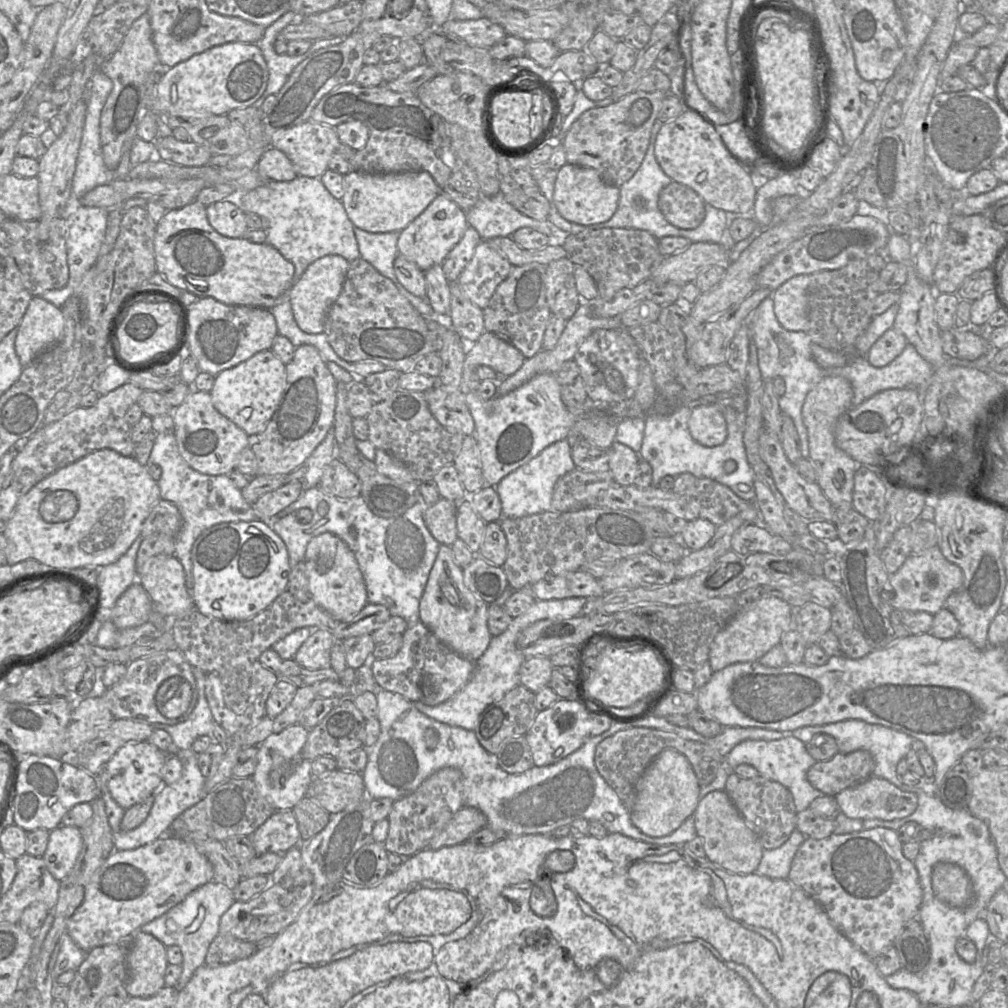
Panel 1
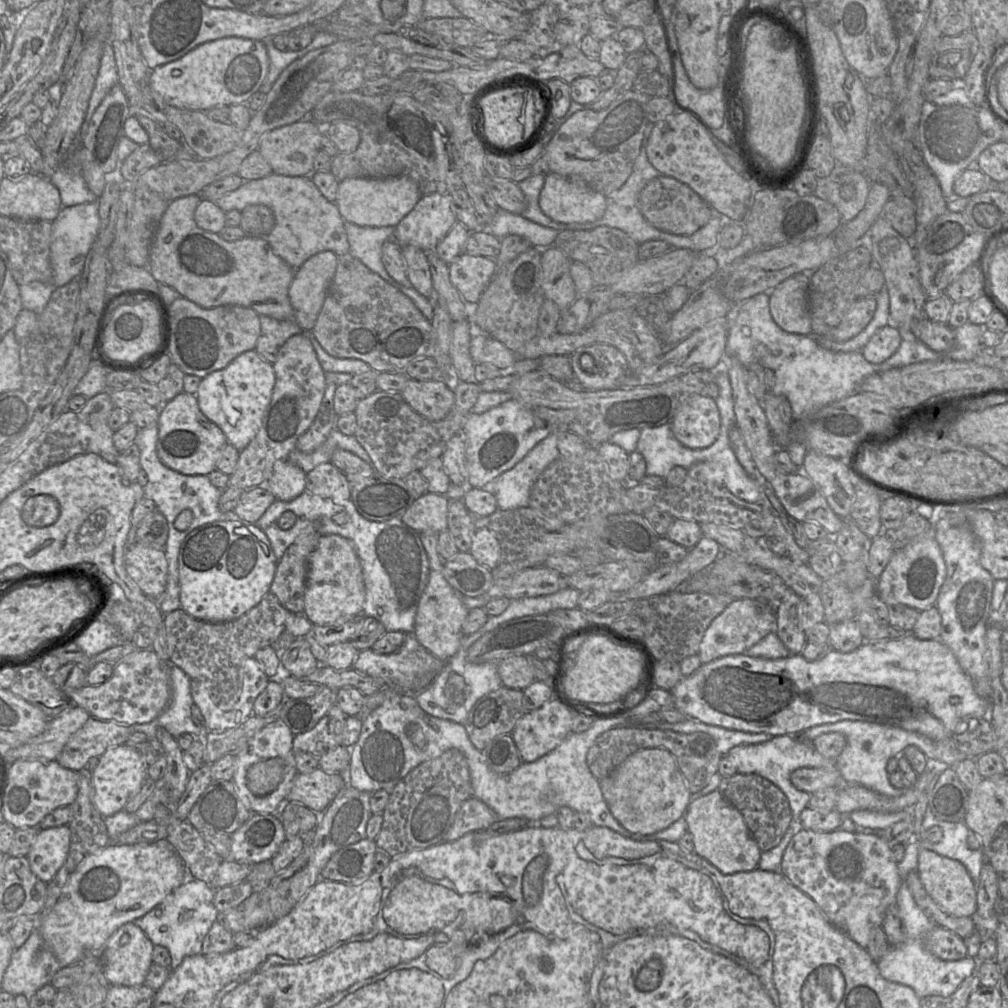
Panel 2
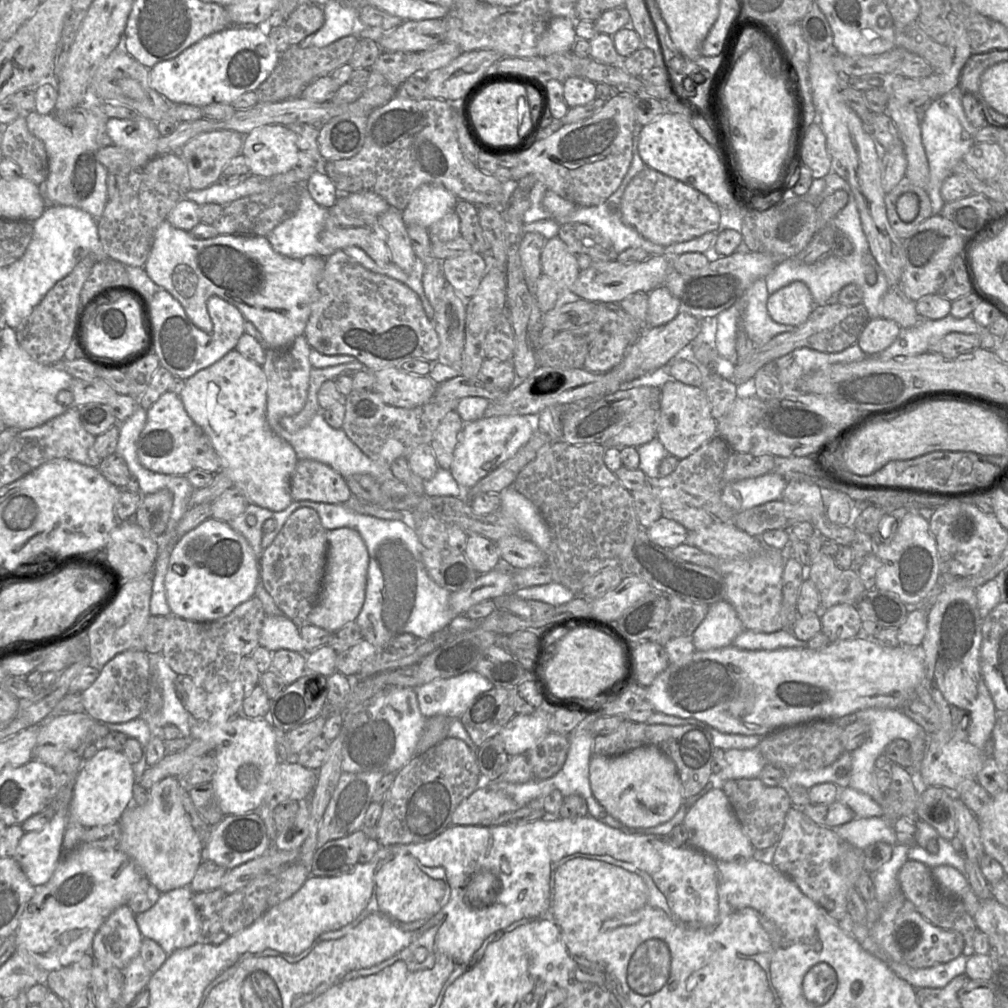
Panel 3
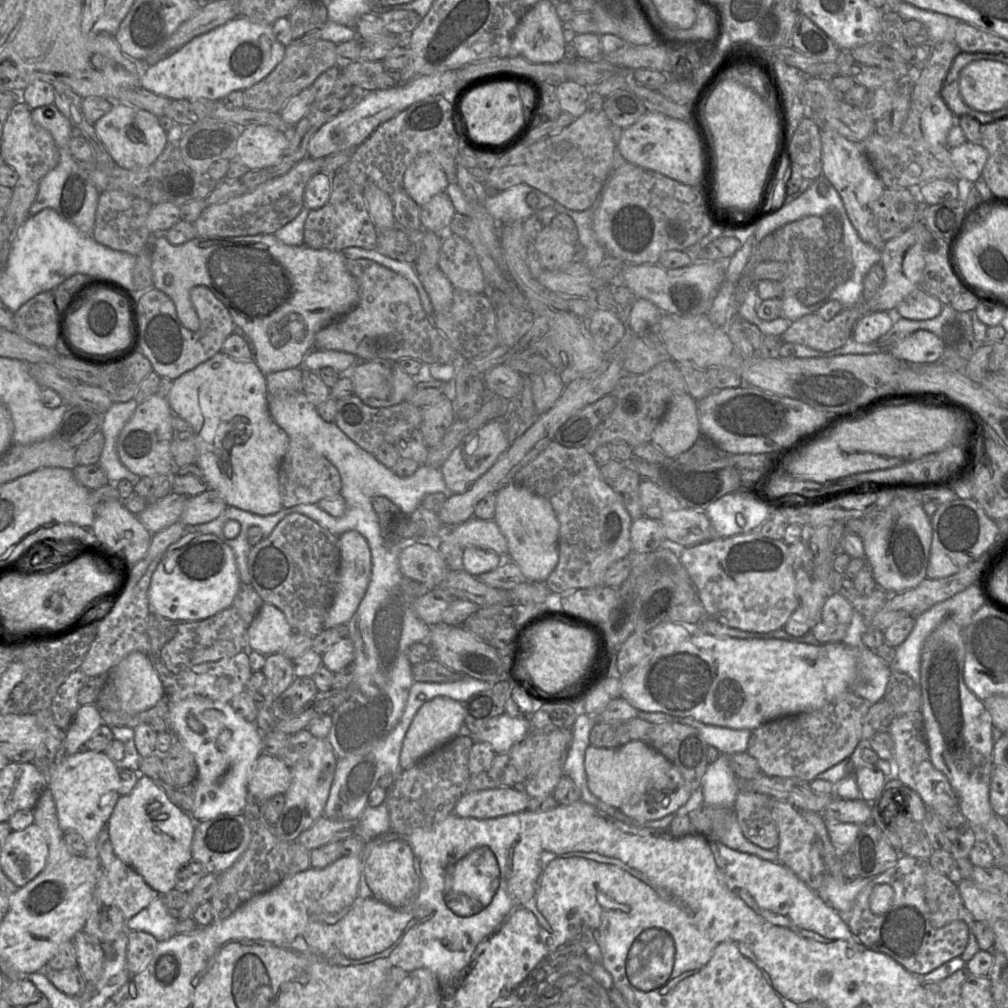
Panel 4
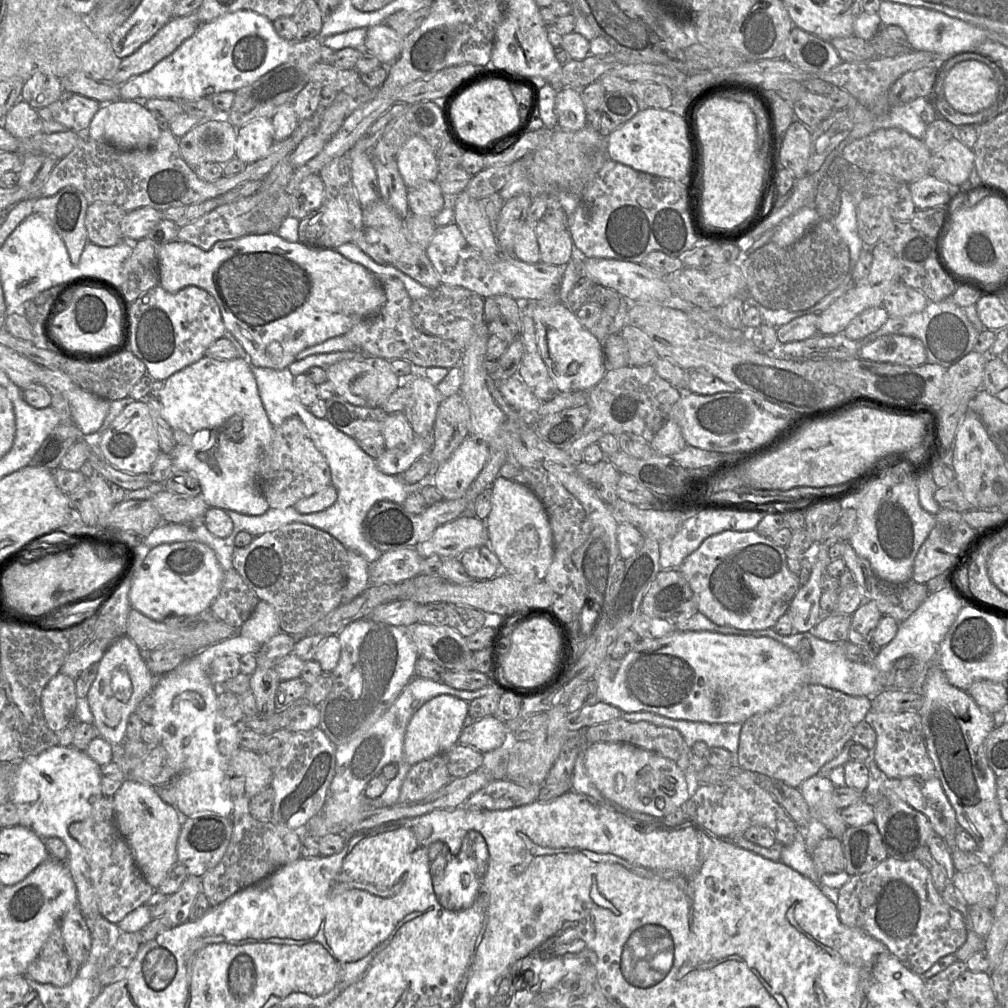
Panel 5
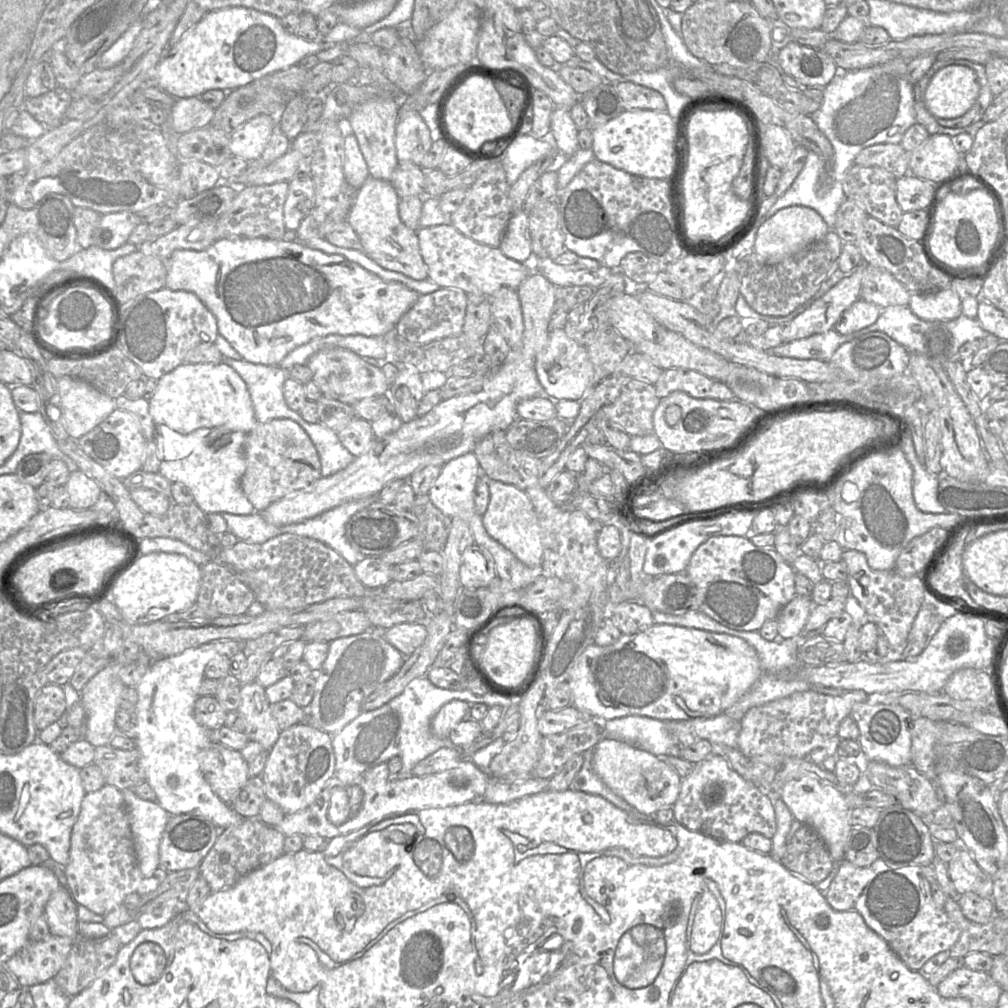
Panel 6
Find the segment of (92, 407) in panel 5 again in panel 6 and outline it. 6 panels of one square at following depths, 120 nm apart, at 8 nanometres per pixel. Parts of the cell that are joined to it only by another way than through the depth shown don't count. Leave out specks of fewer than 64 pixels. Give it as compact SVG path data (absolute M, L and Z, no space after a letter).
M64 376L58 379L63 425L74 439L90 432L115 409L115 399L89 383Z

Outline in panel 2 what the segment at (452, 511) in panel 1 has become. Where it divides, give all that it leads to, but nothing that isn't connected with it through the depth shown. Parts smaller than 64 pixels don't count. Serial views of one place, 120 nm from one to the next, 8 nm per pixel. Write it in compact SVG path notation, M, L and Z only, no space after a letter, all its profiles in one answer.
M428 492L415 499L400 519L419 533L439 534L448 529L449 504L450 500L445 495Z

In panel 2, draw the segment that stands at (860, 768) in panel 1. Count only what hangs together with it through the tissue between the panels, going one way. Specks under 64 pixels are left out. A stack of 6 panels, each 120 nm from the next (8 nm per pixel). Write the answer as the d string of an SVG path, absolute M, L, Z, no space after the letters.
M836 764L821 768L799 768L792 772L790 780L797 789L810 794L843 785Z

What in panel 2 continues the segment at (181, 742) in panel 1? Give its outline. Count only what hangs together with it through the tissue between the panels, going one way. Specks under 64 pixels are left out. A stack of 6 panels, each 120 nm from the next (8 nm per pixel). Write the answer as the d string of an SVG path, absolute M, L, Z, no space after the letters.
M170 665L169 681L171 687L169 705L154 720L153 728L156 732L164 728L175 739L185 733L198 735L199 739L204 739L205 734L194 724L191 717L191 708L194 705L190 689L191 679L179 667Z

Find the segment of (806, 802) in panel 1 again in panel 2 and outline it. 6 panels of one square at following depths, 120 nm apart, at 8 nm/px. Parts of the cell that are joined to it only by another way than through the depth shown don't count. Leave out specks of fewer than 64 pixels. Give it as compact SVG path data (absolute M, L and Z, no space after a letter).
M779 735L763 743L736 746L725 757L736 766L739 774L757 774L779 787L789 800L795 821L799 821L802 810L808 806L811 794L797 789L791 783L792 772L799 768L821 768L836 764L835 760L816 751L811 742L793 735Z

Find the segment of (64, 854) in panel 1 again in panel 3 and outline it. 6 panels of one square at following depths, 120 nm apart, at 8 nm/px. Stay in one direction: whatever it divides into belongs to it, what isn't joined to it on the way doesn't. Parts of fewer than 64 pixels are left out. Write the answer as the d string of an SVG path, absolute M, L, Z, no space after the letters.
M55 812L53 819L40 831L26 832L14 859L34 886L47 883L62 858L62 845L68 816Z

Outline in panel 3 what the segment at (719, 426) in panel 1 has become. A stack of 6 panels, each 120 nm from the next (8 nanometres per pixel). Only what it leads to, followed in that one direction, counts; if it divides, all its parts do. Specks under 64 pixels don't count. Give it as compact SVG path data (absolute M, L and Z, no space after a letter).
M670 378L662 385L660 391L656 437L670 455L683 459L718 434L717 420L712 416L710 402L702 387Z

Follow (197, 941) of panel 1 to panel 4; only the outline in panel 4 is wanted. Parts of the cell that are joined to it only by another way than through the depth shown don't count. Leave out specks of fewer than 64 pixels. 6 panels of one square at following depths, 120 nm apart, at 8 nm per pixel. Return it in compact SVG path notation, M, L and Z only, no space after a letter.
M161 897L156 898L146 908L126 922L128 931L143 931L159 941L166 941L177 934L178 920L166 910Z

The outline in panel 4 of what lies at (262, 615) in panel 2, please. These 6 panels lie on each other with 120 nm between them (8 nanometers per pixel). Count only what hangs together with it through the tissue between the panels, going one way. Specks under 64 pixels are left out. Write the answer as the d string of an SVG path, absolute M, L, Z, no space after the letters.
M232 607L204 620L182 622L174 637L158 653L159 659L175 675L172 695L165 694L169 703L193 695L229 703L235 695L245 691L253 672L248 654L242 652L251 650L247 643L247 626Z

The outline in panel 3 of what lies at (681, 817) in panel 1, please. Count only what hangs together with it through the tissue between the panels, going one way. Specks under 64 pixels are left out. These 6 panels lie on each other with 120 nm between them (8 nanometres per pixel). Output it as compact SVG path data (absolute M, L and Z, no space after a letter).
M644 745L616 756L592 755L589 778L595 799L616 820L630 828L649 828L671 820L685 803L673 760L660 748Z

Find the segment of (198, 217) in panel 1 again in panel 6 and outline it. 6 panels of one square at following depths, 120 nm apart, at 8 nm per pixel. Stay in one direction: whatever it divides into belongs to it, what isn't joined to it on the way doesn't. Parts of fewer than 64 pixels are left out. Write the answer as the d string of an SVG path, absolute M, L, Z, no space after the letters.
M220 238L202 251L176 250L165 260L167 270L165 287L173 291L185 290L197 295L217 320L218 332L239 352L243 359L255 364L279 365L292 350L314 338L331 334L364 335L383 337L398 324L401 317L415 304L420 294L398 282L386 282L377 275L365 270L357 263L348 261L337 254L326 254L312 249L300 241L273 240L265 238Z

